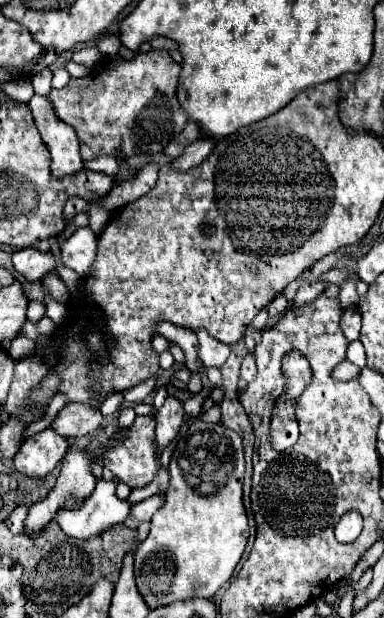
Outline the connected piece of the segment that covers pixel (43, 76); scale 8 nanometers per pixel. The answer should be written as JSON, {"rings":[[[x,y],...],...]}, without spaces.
{"rings":[[[44,69],[42,73],[38,73],[36,77],[32,77],[32,85],[34,85],[34,93],[38,95],[48,95],[50,93],[50,81],[52,81],[52,71]]]}

